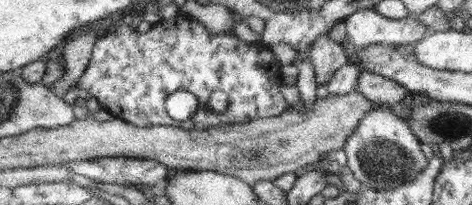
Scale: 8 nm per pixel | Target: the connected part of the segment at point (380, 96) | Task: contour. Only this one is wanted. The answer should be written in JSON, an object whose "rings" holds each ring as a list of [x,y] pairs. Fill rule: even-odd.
{"rings":[[[363,71],[359,76],[356,90],[371,102],[382,105],[404,102],[409,94],[409,91],[399,82],[370,71]]]}

